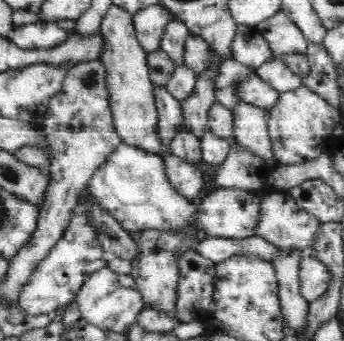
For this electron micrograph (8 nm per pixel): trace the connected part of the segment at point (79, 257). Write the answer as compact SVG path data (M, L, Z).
M87 191L79 195L79 200L74 210L68 228L59 238L48 256L40 261L40 264L33 270L29 282L25 284L21 295L17 300L18 306L27 314L40 316L50 314L49 312L63 308L74 302L83 282L93 271L104 268L107 263L104 260L104 250L98 242L97 230L89 225L87 214L89 213L89 198Z

